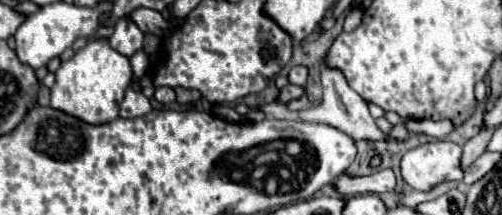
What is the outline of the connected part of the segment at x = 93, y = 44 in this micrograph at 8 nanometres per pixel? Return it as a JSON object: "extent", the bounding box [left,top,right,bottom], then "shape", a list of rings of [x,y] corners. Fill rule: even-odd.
{"extent":[51,37,133,123],"shape":[[[89,37],[87,45],[79,49],[69,61],[63,61],[55,73],[55,85],[51,87],[51,107],[79,117],[87,123],[109,123],[119,117],[119,103],[125,89],[133,81],[129,57],[113,51],[109,39]]]}

